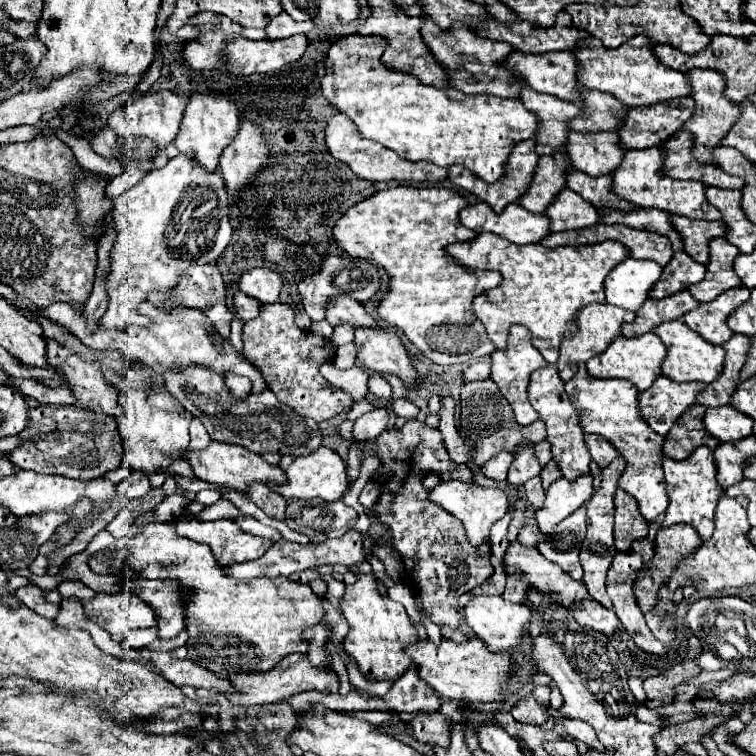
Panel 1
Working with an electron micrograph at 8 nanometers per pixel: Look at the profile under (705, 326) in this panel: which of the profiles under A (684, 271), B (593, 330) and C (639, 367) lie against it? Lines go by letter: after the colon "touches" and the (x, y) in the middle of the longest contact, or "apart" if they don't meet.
A: apart
B: apart
C: apart

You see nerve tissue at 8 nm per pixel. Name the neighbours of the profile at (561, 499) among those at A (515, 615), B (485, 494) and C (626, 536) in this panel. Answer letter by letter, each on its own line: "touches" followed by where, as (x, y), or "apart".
A: apart
B: apart
C: apart

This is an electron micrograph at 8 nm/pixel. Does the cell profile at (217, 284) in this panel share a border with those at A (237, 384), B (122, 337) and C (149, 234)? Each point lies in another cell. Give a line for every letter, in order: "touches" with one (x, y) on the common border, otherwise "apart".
A: apart
B: touches (205, 318)
C: touches (178, 280)

